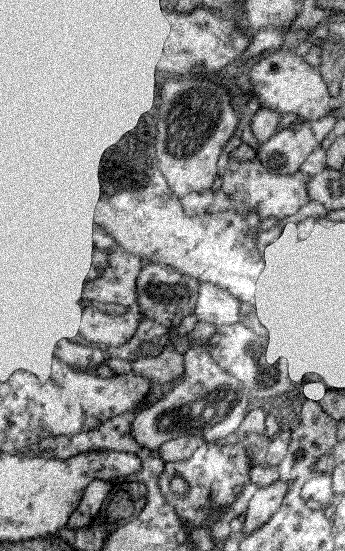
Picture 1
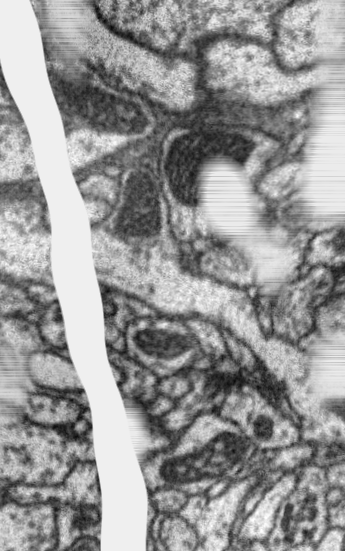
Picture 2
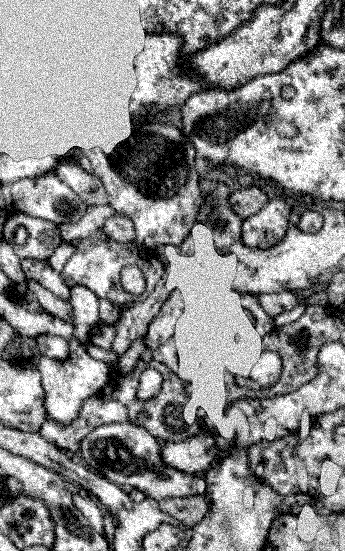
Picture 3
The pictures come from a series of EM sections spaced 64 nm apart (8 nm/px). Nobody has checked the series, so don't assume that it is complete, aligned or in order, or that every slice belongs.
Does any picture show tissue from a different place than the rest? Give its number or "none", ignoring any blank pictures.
none

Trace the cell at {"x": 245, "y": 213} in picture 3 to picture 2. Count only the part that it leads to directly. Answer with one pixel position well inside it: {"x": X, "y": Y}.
{"x": 97, "y": 185}

